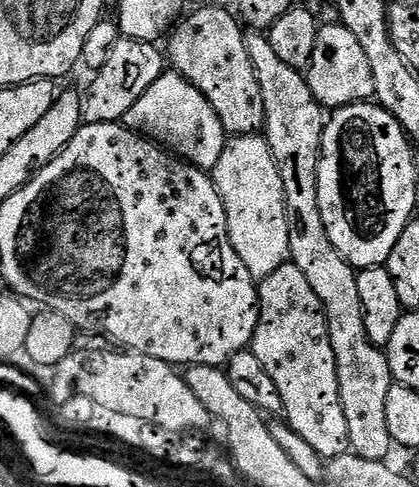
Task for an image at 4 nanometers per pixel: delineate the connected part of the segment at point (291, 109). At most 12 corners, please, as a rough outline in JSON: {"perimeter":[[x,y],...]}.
{"perimeter":[[246,31],[290,259],[328,321],[350,451],[384,459],[395,382],[358,276],[320,221],[327,116],[303,72]]}

